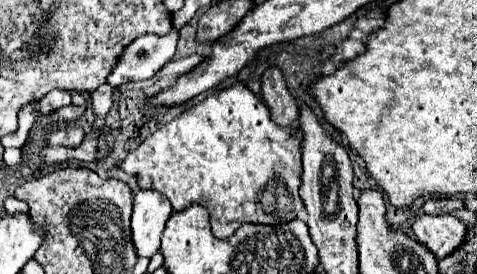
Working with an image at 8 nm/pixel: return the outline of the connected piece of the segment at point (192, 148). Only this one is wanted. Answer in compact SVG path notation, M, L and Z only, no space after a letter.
M236 82L230 88L210 94L200 104L188 108L172 122L158 128L134 152L128 154L120 168L134 174L140 188L152 188L166 194L174 210L184 210L192 202L204 206L210 212L212 232L218 238L230 236L242 222L290 222L304 208L298 194L302 178L298 132L292 126L278 126L272 120L270 108L246 86L246 82Z

